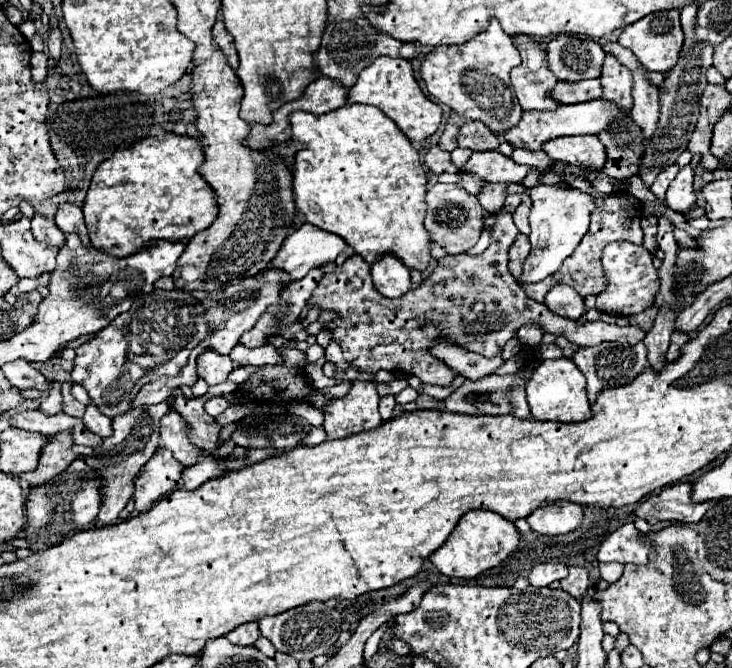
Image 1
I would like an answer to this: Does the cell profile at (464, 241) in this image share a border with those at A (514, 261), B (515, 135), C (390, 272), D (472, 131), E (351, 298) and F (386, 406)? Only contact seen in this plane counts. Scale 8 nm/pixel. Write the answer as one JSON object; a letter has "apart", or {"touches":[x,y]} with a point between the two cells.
{"A":"apart","B":"apart","C":"apart","D":"apart","E":{"touches":[457,254]},"F":"apart"}

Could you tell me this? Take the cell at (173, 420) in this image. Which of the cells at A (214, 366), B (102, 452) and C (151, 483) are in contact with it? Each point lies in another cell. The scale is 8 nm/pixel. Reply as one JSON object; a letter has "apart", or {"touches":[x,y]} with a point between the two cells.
{"A":"apart","B":{"touches":[159,426]},"C":{"touches":[173,456]}}

